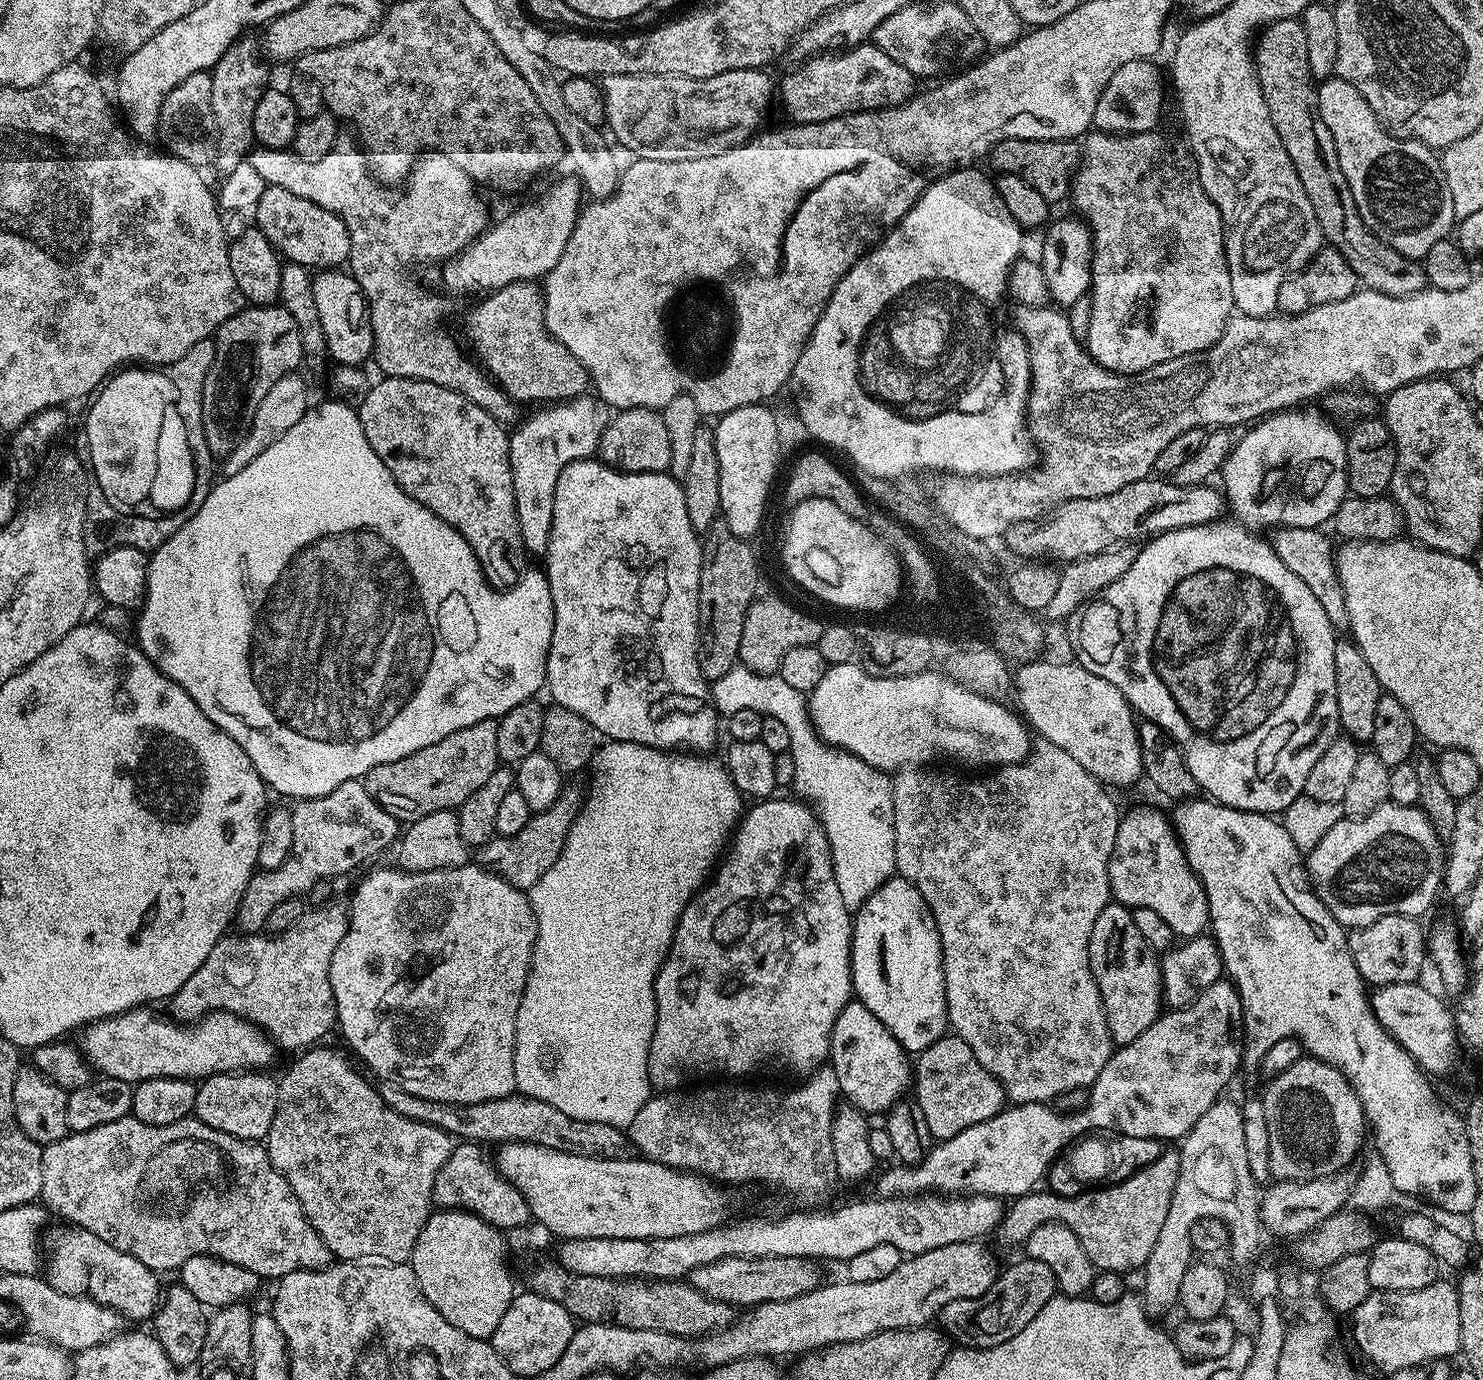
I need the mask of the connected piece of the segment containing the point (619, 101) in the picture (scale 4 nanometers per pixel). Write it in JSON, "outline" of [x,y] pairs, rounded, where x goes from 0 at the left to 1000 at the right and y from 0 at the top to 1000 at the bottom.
{"outline":[[[510,49],[490,51],[477,57],[462,55],[433,55],[414,54],[404,59],[407,69],[409,93],[425,112],[436,117],[465,117],[480,114],[496,105],[504,104],[511,95],[520,72],[523,62],[518,52]]]}

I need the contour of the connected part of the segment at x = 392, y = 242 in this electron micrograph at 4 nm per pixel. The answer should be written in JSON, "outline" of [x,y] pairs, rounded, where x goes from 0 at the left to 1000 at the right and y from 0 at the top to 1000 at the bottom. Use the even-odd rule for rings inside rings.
{"outline":[[[230,98],[226,106],[214,116],[204,114],[196,107],[176,107],[175,106],[171,107],[167,116],[169,120],[171,120],[171,123],[176,127],[179,134],[190,135],[190,138],[196,138],[196,141],[201,141],[201,143],[206,143],[206,146],[212,146],[217,149],[217,152],[223,152],[233,161],[236,170],[236,184],[233,191],[236,195],[236,199],[240,202],[241,207],[244,207],[245,215],[248,217],[248,227],[252,242],[251,258],[259,272],[279,274],[293,277],[295,280],[301,280],[301,283],[306,283],[312,286],[312,288],[317,288],[317,291],[325,294],[328,300],[330,300],[338,307],[347,308],[348,298],[349,298],[348,291],[336,281],[334,276],[324,266],[323,263],[316,260],[314,253],[312,251],[310,253],[297,238],[297,234],[299,232],[299,219],[289,212],[283,212],[283,207],[275,201],[277,194],[281,194],[283,191],[295,191],[296,192],[297,190],[301,190],[318,178],[322,171],[326,170],[330,160],[329,160],[328,149],[321,143],[322,131],[319,130],[317,126],[314,126],[314,123],[312,123],[309,117],[301,114],[299,110],[287,109],[278,118],[275,130],[272,131],[269,138],[264,135],[257,135],[247,118],[246,111],[241,107],[241,102],[237,98],[235,99]]]}

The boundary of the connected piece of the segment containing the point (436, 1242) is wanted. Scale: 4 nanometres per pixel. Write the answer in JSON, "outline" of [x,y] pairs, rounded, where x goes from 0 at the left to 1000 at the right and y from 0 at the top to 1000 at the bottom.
{"outline":[[[300,875],[292,878],[287,888],[285,888],[285,894],[282,894],[282,900],[279,900],[276,915],[282,926],[282,932],[285,932],[285,938],[287,938],[290,946],[293,946],[293,949],[295,949],[295,952],[298,952],[303,961],[309,961],[312,967],[317,967],[323,971],[329,971],[333,964],[336,964],[336,958],[339,958],[339,952],[341,952],[347,938],[345,925],[340,914],[343,910],[343,901],[340,896],[338,891],[318,878],[312,875]]]}

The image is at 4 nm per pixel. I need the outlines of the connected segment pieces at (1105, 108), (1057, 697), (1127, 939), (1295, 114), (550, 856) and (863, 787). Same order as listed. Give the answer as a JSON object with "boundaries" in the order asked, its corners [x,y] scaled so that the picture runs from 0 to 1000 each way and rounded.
{"boundaries":[[[[776,43],[765,43],[765,45],[759,45],[759,48],[757,48],[757,51],[754,51],[751,54],[751,57],[748,57],[748,59],[746,62],[746,65],[743,68],[743,71],[740,71],[740,77],[738,80],[737,91],[741,95],[749,96],[751,97],[760,97],[762,96],[775,96],[780,92],[780,90],[782,87],[782,83],[785,81],[785,61],[786,64],[786,55],[782,53],[782,49]]],[[[688,481],[684,487],[684,499],[685,496],[684,512],[690,517],[697,528],[702,530],[706,538],[713,541],[713,543],[719,543],[722,549],[725,549],[738,565],[745,570],[761,571],[766,564],[771,562],[770,552],[770,531],[766,528],[767,520],[761,507],[746,491],[740,491],[740,488],[735,488],[730,481]]],[[[748,654],[740,662],[734,686],[735,703],[742,721],[744,722],[744,734],[751,757],[761,757],[775,745],[784,735],[786,727],[785,712],[782,708],[782,696],[780,691],[770,680],[765,671],[763,660],[757,655]]],[[[872,13],[855,18],[846,30],[846,43],[859,94],[862,94],[862,100],[864,100],[864,106],[867,106],[867,112],[870,112],[870,117],[878,132],[878,138],[881,138],[881,143],[883,143],[883,149],[886,149],[893,174],[898,180],[902,181],[908,190],[910,190],[910,196],[913,196],[922,211],[937,213],[940,216],[960,212],[964,208],[960,191],[945,185],[940,181],[940,178],[932,175],[932,172],[927,171],[916,155],[908,126],[905,126],[905,120],[902,120],[900,100],[890,85],[887,67],[889,59],[885,54],[883,45],[881,42],[881,22],[879,17]]],[[[380,570],[376,575],[376,580],[370,586],[362,588],[349,604],[346,606],[332,606],[330,612],[326,612],[322,616],[322,623],[330,632],[335,632],[341,639],[344,639],[351,645],[355,645],[376,625],[379,619],[379,613],[382,610],[382,604],[388,595],[391,584],[394,582],[394,575],[388,571]]],[[[538,500],[529,501],[525,520],[530,523],[530,529],[533,529],[535,549],[534,571],[539,579],[546,581],[556,600],[560,610],[562,636],[570,658],[579,659],[584,651],[601,637],[604,632],[601,565],[576,546],[556,538],[550,533],[548,521],[545,520],[543,502]]]]}

